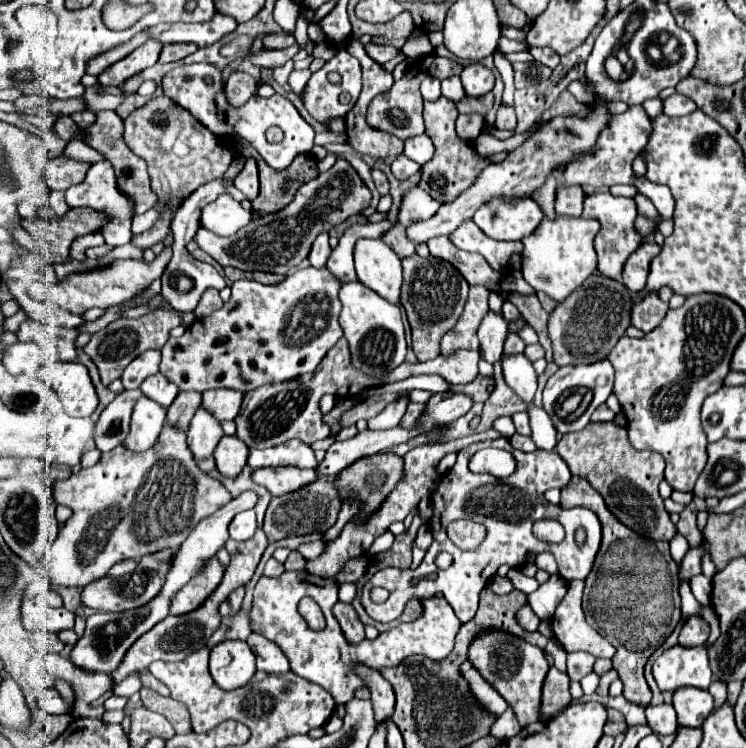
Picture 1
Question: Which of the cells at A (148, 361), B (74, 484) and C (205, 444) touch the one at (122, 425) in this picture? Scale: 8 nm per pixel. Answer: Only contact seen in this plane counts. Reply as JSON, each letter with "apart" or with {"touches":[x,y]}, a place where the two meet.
{"A":{"touches":[131,388]},"B":{"touches":[112,449]},"C":"apart"}

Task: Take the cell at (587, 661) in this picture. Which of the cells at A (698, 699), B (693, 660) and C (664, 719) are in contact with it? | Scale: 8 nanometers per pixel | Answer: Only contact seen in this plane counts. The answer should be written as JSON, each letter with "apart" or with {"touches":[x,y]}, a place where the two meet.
{"A":"apart","B":"apart","C":"apart"}

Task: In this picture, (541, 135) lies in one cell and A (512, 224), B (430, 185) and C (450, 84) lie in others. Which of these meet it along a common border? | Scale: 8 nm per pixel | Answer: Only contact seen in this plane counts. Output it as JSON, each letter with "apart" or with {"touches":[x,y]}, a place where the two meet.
{"A":{"touches":[500,200]},"B":{"touches":[467,186]},"C":"apart"}

